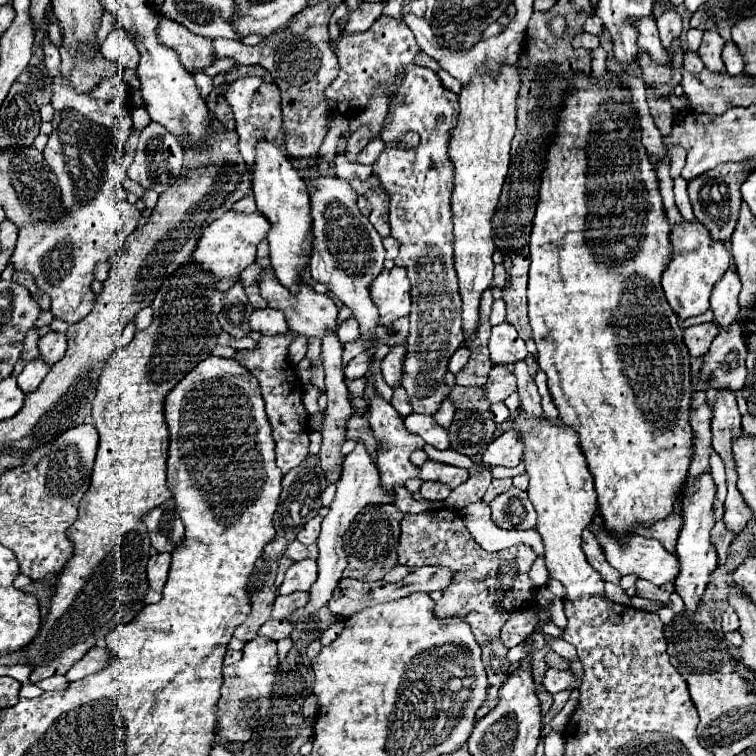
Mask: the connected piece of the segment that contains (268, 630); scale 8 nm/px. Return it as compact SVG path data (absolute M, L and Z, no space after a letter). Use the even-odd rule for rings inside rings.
M269 619L269 621L259 629L259 635L269 637L269 639L273 639L273 641L279 641L279 639L283 639L283 637L289 637L291 629L293 629L293 625L291 625L287 619L283 619L283 621Z

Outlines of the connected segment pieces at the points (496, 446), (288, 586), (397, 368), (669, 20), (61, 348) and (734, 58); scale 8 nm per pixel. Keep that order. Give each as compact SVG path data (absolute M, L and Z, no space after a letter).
M509 429L487 447L487 451L483 453L483 463L517 467L521 457L523 457L523 441L515 429Z
M301 559L295 561L283 579L283 585L279 587L281 595L291 595L295 591L309 591L311 585L317 579L317 561L315 559Z
M393 345L381 363L381 371L389 387L397 387L401 383L403 355L405 355L405 345Z
M665 11L659 19L657 19L657 27L659 27L659 37L663 43L663 49L669 51L671 43L675 39L681 37L683 29L681 29L681 17L675 11Z
M49 331L45 337L39 339L39 357L49 365L57 363L65 355L65 351L67 351L67 339L63 333Z
M727 41L723 47L723 63L725 63L729 75L743 73L743 59L741 59L741 53L733 41Z

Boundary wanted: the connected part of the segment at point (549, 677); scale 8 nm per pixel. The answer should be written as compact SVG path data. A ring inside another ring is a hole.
M549 668L543 678L543 685L546 690L555 694L563 690L571 691L571 689L577 689L579 683L577 683L577 677L573 679L573 673L571 670L557 670ZM575 685L575 687L573 687Z

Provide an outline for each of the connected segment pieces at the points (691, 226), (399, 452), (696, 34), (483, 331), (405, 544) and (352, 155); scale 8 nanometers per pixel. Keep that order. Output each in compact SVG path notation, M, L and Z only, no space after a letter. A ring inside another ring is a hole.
M683 221L681 225L677 225L671 233L671 247L673 247L671 261L667 263L665 273L661 277L661 287L665 291L665 297L671 309L677 313L677 317L689 319L701 315L709 309L711 289L731 267L731 255L725 249L725 245L713 241L709 231L697 221L695 223Z
M375 397L371 399L371 411L369 411L369 423L371 429L375 433L375 439L381 443L379 455L377 455L377 467L379 467L379 475L381 475L381 483L383 487L387 487L387 491L391 493L395 485L403 485L409 477L417 477L419 475L419 467L415 467L409 461L409 455L415 449L423 447L423 439L419 439L419 435L413 435L405 429L403 425L403 417L393 409L391 403L387 403L383 397Z
M691 28L686 35L687 51L697 53L702 42L702 36L701 30Z
M487 289L487 291L483 291L481 303L479 303L477 335L471 343L465 343L471 351L471 357L469 357L467 367L457 375L459 385L483 387L483 383L487 383L487 375L493 367L489 361L489 351L487 351L487 341L489 341L489 331L491 331L491 325L489 325L491 305L493 305L493 295L491 295L491 289Z
M437 509L437 511L427 511L419 515L407 513L405 519L401 521L401 537L399 537L399 565L409 567L411 571L423 567L423 565L437 565L437 567L447 567L453 573L451 585L443 589L443 597L435 603L435 617L445 619L445 617L461 617L471 625L471 631L481 645L483 653L483 665L487 671L487 699L475 713L475 719L483 719L491 709L497 707L497 691L507 679L507 647L499 639L499 631L509 619L513 611L519 609L531 609L535 605L535 595L533 589L535 585L529 579L529 569L537 555L529 545L513 545L509 549L503 549L499 553L489 553L481 549L473 537L469 535L467 527L463 525L463 519L455 515L451 509ZM491 657L499 657L503 663L501 673L493 673L489 663Z
M363 125L363 127L359 127L355 133L351 133L351 137L349 137L349 143L347 143L347 159L349 161L355 161L357 159L357 155L361 153L361 149L369 143L369 139L371 139L371 131L369 131L369 127L367 125Z

